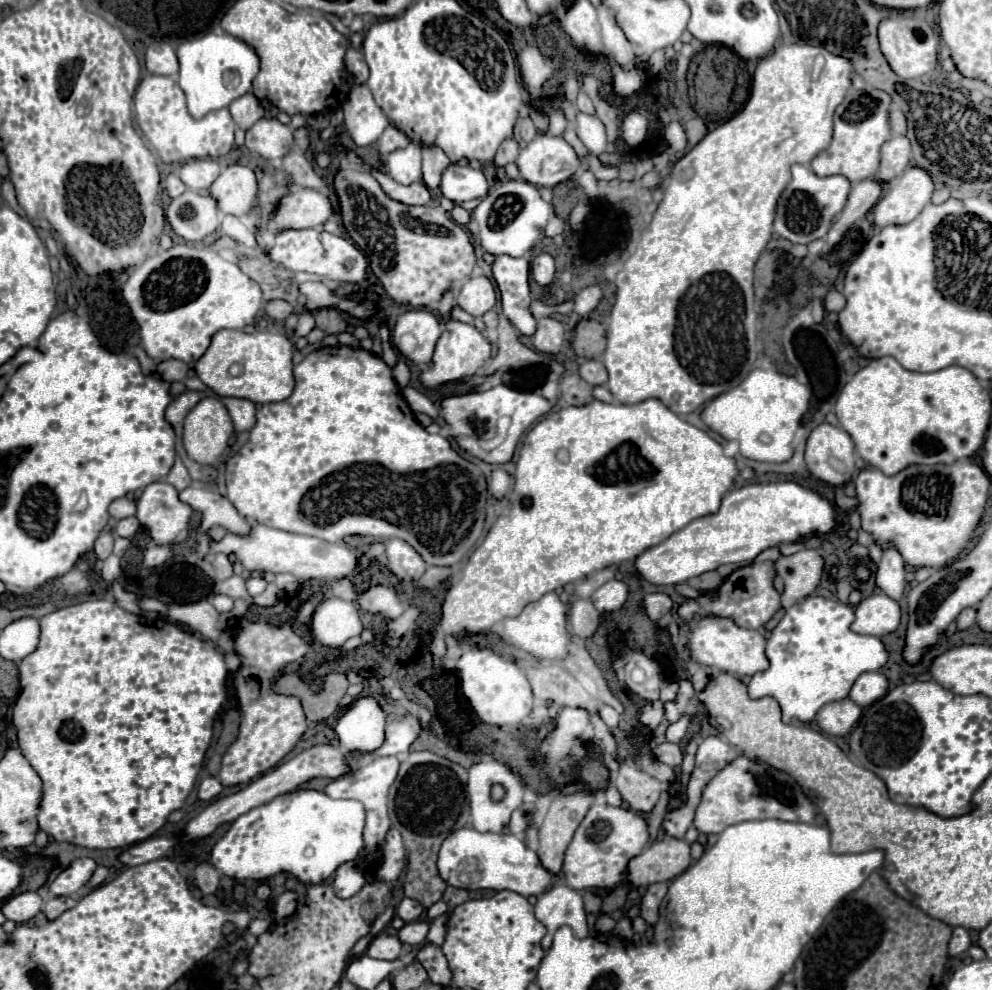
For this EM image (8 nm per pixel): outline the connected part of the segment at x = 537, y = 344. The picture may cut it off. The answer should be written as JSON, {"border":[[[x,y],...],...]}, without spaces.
{"border":[[[540,318],[538,330],[532,336],[532,344],[536,350],[544,354],[558,354],[564,342],[564,326],[554,318]]]}

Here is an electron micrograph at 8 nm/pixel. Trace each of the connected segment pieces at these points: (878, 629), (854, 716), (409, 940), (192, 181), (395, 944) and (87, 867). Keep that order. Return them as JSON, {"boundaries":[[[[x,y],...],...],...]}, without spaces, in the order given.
{"boundaries":[[[[878,592],[864,598],[856,606],[856,620],[852,624],[852,630],[856,630],[858,634],[872,634],[880,638],[898,628],[900,616],[902,614],[898,602],[884,592]]],[[[844,698],[840,702],[830,702],[828,706],[822,706],[820,714],[816,714],[816,722],[824,734],[844,736],[858,722],[860,714],[862,708],[850,698]]],[[[416,920],[416,922],[410,922],[410,924],[404,924],[404,928],[398,932],[398,938],[406,944],[420,944],[426,940],[426,934],[428,934],[428,922],[424,920]]],[[[192,160],[180,168],[180,178],[190,190],[206,190],[220,174],[216,160]]],[[[380,934],[368,946],[368,954],[378,960],[396,960],[402,952],[402,942],[396,936]]],[[[78,858],[72,862],[70,868],[60,872],[56,880],[50,884],[50,894],[52,896],[70,896],[78,892],[94,872],[96,862],[92,858]]]]}

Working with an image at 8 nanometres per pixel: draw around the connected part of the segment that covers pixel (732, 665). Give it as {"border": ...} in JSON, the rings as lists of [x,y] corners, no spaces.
{"border":[[[704,616],[690,626],[690,658],[700,666],[730,672],[736,676],[754,676],[756,672],[768,668],[768,658],[764,656],[764,642],[766,640],[760,632],[742,628],[732,618]]]}

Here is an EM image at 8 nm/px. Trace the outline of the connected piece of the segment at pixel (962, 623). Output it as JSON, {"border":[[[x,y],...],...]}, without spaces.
{"border":[[[974,608],[962,610],[960,616],[958,616],[958,620],[956,620],[956,628],[958,630],[968,630],[974,624],[974,618],[976,618],[976,610]]]}

